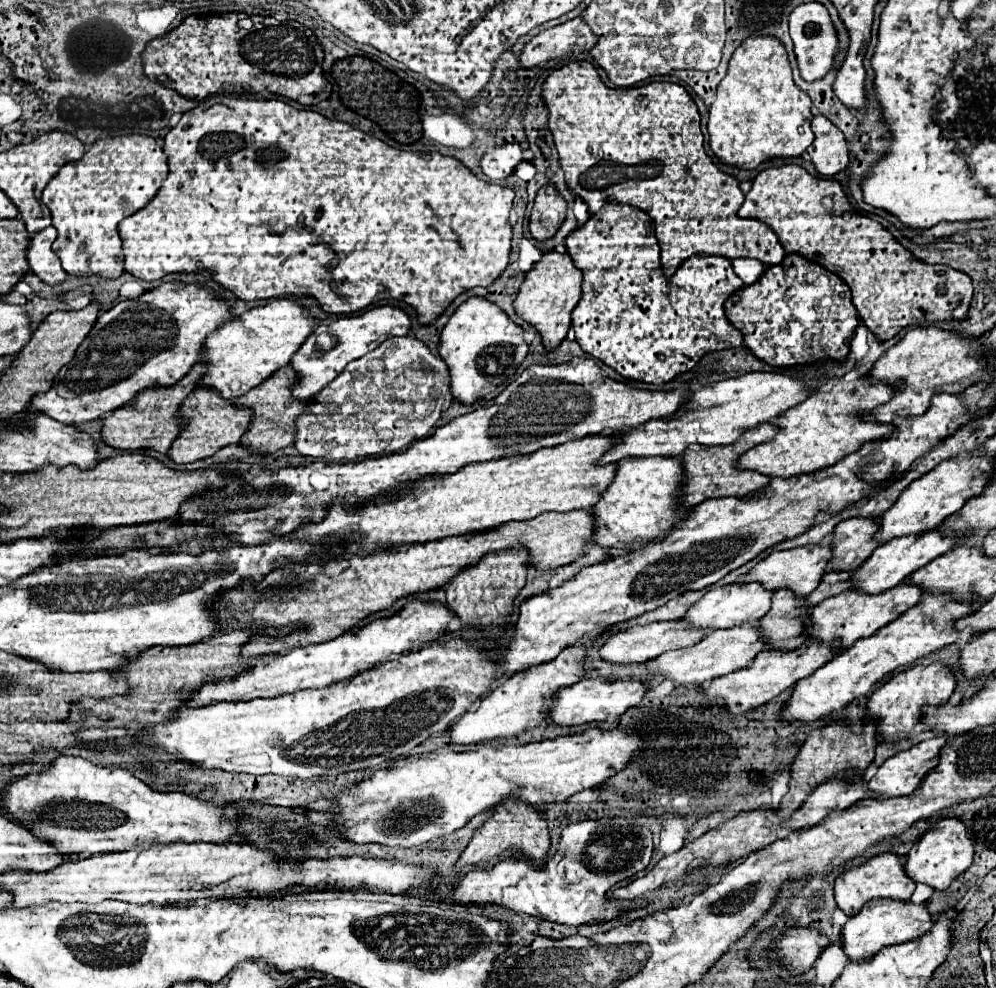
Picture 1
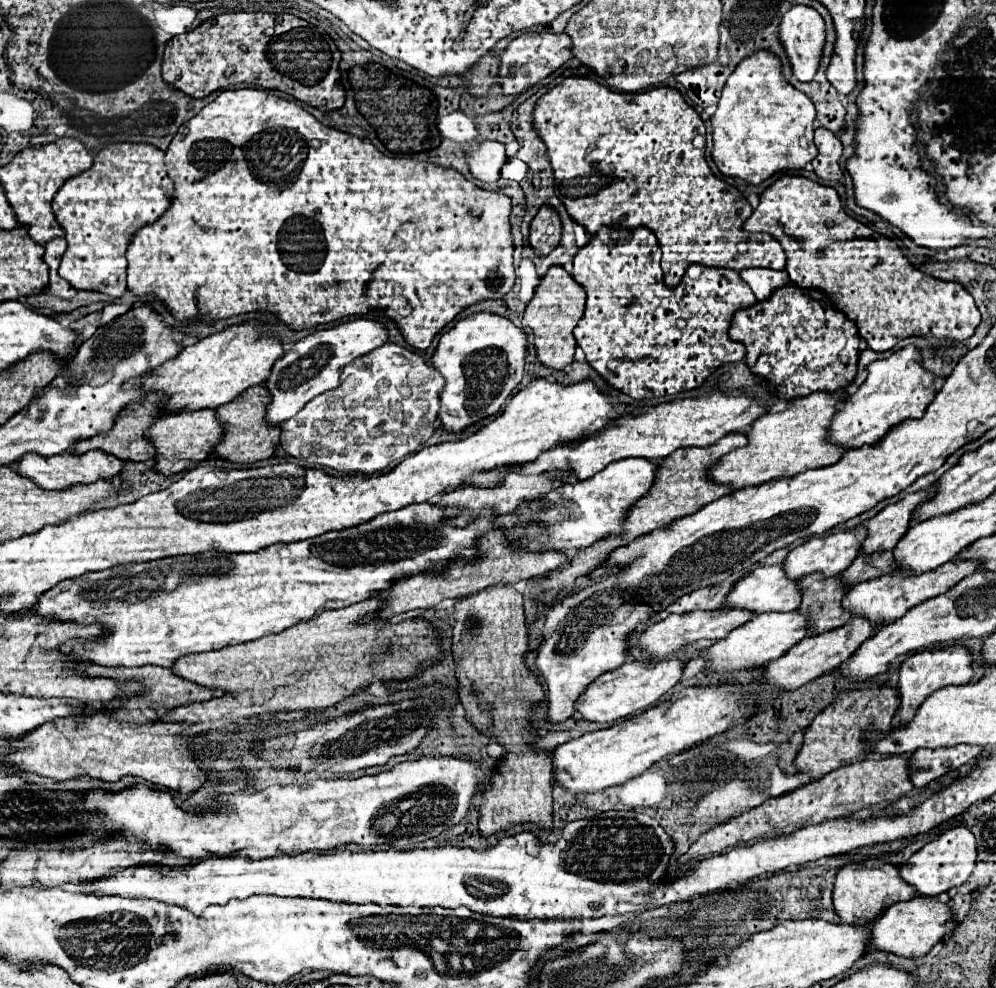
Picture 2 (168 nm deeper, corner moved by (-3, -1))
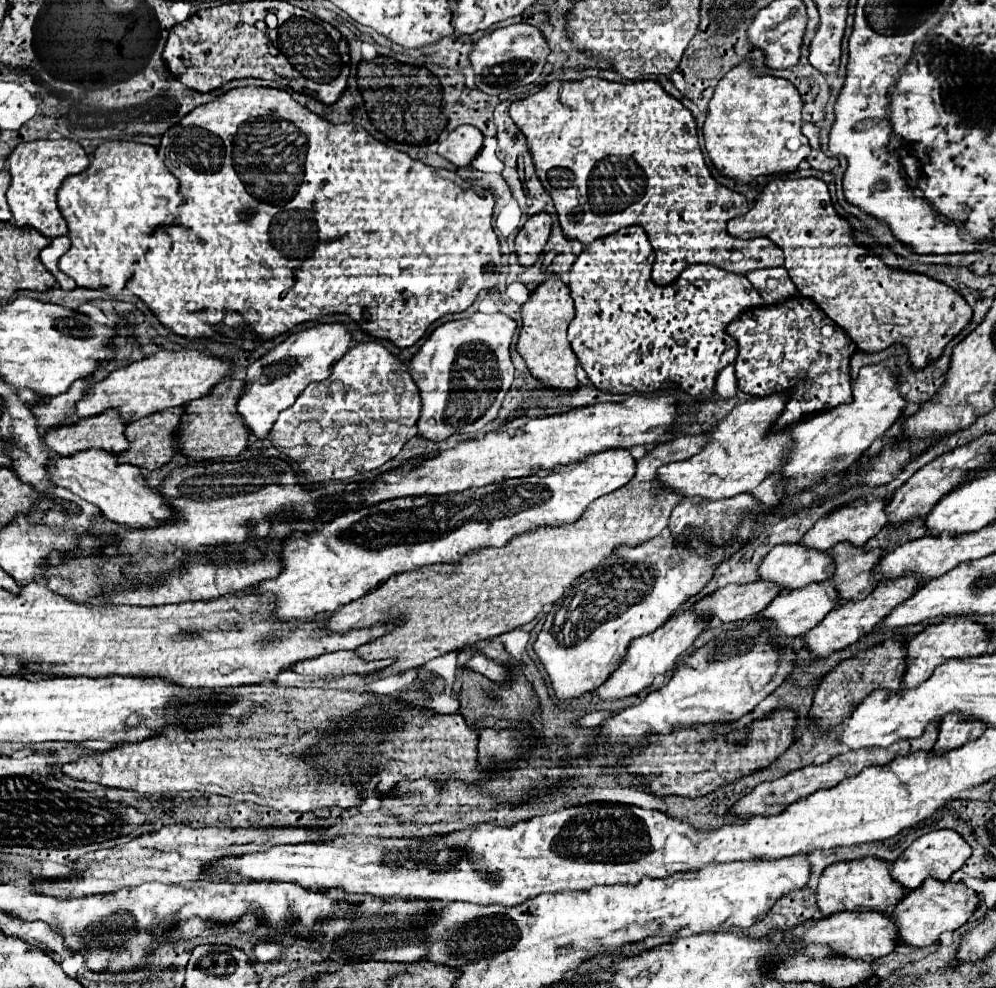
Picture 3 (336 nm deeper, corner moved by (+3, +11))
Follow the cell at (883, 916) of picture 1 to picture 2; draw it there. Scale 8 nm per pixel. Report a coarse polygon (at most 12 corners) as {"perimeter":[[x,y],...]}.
{"perimeter":[[920,895],[870,923],[868,947],[926,955],[950,935],[950,907]]}

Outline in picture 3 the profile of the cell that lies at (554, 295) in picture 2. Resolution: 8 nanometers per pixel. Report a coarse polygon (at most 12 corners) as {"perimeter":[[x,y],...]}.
{"perimeter":[[548,279],[522,305],[516,351],[542,387],[576,379],[570,289]]}

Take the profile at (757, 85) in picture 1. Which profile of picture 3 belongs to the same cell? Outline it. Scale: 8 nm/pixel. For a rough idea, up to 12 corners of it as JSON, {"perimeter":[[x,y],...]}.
{"perimeter":[[746,63],[704,123],[730,179],[792,173],[808,157],[802,99]]}

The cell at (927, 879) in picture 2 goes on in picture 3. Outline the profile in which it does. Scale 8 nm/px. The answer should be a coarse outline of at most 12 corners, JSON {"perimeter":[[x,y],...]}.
{"perimeter":[[954,831],[918,837],[894,863],[892,879],[916,889],[948,881],[970,857]]}

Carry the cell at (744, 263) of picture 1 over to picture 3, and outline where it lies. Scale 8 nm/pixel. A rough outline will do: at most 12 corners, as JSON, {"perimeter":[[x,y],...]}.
{"perimeter":[[784,267],[752,271],[748,281],[766,305],[798,295]]}

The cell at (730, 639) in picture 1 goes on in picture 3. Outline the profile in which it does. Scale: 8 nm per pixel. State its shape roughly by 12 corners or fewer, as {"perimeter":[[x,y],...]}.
{"perimeter":[[822,581],[778,595],[764,611],[778,635],[798,637],[838,603]]}

